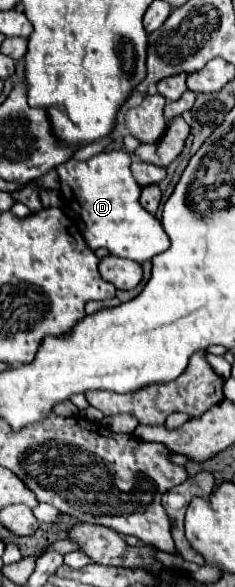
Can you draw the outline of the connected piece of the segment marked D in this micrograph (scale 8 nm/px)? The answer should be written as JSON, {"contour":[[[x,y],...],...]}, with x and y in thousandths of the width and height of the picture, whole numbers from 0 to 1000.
{"contour":[[[434,257],[374,274],[298,271],[238,291],[255,302],[255,329],[281,342],[306,342],[306,349],[332,349],[340,356],[340,370],[357,376],[349,400],[391,428],[451,421],[477,434],[613,448],[715,424],[723,411],[689,390],[689,380],[587,346],[604,319],[553,295],[545,257]]]}

